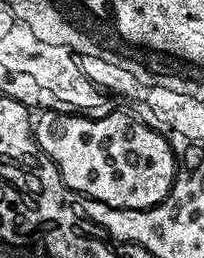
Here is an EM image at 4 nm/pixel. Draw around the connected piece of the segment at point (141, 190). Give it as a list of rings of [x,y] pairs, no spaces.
[[[45,110],[39,115],[34,123],[39,147],[47,153],[50,161],[54,161],[60,174],[60,182],[65,183],[78,194],[103,203],[105,208],[115,209],[117,212],[144,213],[158,206],[170,193],[178,170],[177,152],[173,151],[172,146],[169,145],[167,134],[161,133],[144,119],[135,120],[126,111],[97,118]]]

